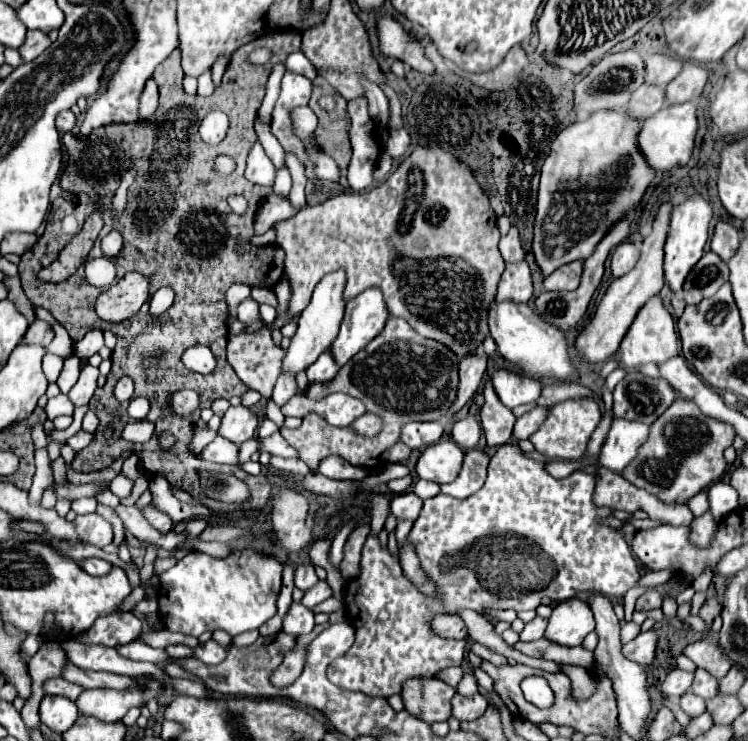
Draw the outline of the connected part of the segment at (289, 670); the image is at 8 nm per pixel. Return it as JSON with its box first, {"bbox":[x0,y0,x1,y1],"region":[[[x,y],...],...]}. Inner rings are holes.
{"bbox":[271,624,329,686],"region":[[[323,624],[323,626],[315,626],[309,634],[301,634],[297,638],[297,650],[295,652],[289,652],[283,662],[275,668],[275,672],[271,674],[271,684],[273,686],[287,686],[291,684],[303,670],[303,662],[305,662],[305,656],[303,656],[303,650],[307,646],[307,642],[311,642],[323,628],[327,628],[329,624]]]}

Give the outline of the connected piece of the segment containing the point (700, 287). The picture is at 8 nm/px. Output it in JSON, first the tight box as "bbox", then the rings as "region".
{"bbox":[685,252,729,304],"region":[[[705,252],[703,258],[695,264],[695,270],[685,280],[685,302],[699,304],[703,298],[713,296],[721,284],[729,280],[727,262],[723,262],[715,252]]]}

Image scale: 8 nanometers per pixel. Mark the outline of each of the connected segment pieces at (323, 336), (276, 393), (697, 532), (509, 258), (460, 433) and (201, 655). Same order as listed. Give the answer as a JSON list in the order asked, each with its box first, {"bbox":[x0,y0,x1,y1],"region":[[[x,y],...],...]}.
[{"bbox":[283,270,345,374],"region":[[[335,270],[331,274],[325,274],[321,278],[319,286],[315,286],[313,298],[311,298],[309,306],[303,310],[303,314],[299,318],[299,328],[297,328],[295,336],[291,338],[291,346],[289,346],[287,356],[283,360],[283,370],[299,374],[301,370],[309,368],[309,364],[313,364],[319,358],[319,354],[331,346],[331,342],[335,340],[335,334],[339,332],[339,322],[343,320],[343,310],[345,310],[343,286],[345,286],[343,270]]]},{"bbox":[273,374,297,406],"region":[[[279,374],[275,390],[273,390],[273,400],[283,406],[287,402],[287,398],[291,398],[293,394],[297,394],[297,382],[293,374]]]},{"bbox":[691,510,717,546],"region":[[[709,510],[701,516],[697,516],[693,522],[691,522],[691,538],[699,544],[699,546],[705,546],[709,540],[713,539],[717,530],[716,522]]]},{"bbox":[499,226,525,262],"region":[[[511,226],[509,232],[507,232],[507,236],[501,238],[499,250],[501,250],[505,262],[517,262],[517,260],[525,258],[525,252],[523,252],[521,240],[519,240],[519,232],[515,230],[515,226]]]},{"bbox":[453,416,481,450],"region":[[[467,416],[465,420],[457,420],[453,426],[453,440],[463,448],[471,450],[479,444],[481,438],[481,426],[475,420],[475,416]]]},{"bbox":[195,640,227,666],"region":[[[207,640],[207,642],[203,642],[203,644],[199,644],[199,646],[195,648],[195,656],[197,656],[201,662],[205,662],[207,666],[215,666],[215,664],[219,664],[219,662],[225,660],[227,650],[221,648],[215,640]]]}]

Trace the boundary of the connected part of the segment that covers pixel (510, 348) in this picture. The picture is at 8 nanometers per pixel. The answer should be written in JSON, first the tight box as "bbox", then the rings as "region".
{"bbox":[487,300,573,382],"region":[[[493,300],[487,324],[493,340],[497,342],[497,350],[503,354],[503,358],[513,362],[525,374],[545,380],[555,380],[555,382],[571,378],[573,366],[563,332],[543,322],[543,318],[539,318],[539,314],[535,314],[529,304]]]}

